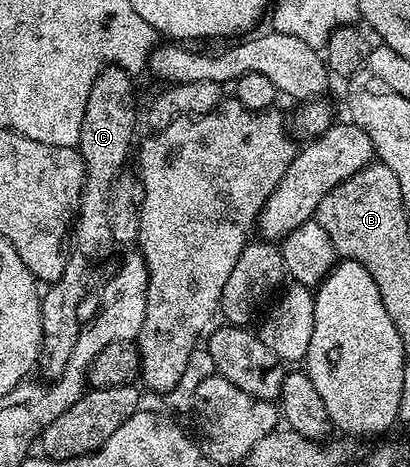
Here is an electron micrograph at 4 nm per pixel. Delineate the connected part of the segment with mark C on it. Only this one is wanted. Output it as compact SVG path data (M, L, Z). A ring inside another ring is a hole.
M111 64L100 72L97 80L93 80L93 88L89 88L89 100L85 104L77 147L79 155L83 157L85 180L77 217L73 222L73 237L69 242L69 261L65 264L65 272L46 287L41 298L43 350L47 352L69 352L76 346L81 325L79 305L87 294L87 285L95 274L95 265L113 249L110 232L112 190L119 176L124 173L123 164L127 160L127 153L130 150L132 153L136 141L135 86L131 82L134 82L132 75Z

